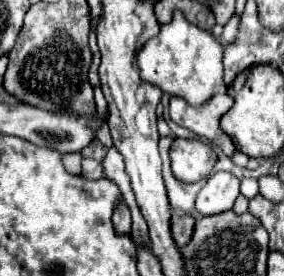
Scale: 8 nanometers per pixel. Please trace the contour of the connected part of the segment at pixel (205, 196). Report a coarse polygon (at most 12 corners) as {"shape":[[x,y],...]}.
{"shape":[[209,176],[195,208],[205,216],[231,210],[239,178]]}

